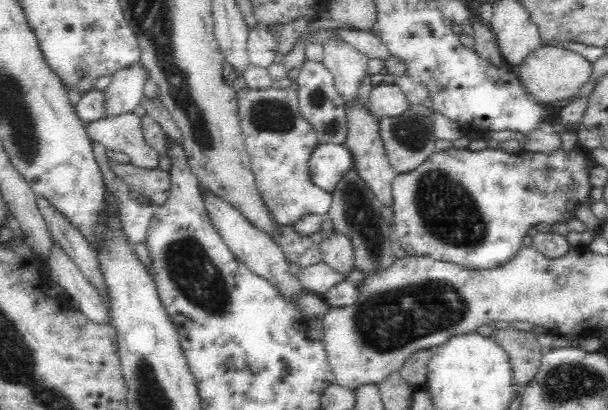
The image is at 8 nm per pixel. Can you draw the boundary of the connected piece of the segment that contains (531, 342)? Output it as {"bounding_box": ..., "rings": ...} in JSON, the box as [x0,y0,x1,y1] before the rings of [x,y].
{"bounding_box":[492,327,542,389],"rings":[[[514,327],[499,330],[492,336],[506,351],[512,365],[513,380],[521,389],[537,376],[540,370],[542,347],[533,332],[524,332]]]}

